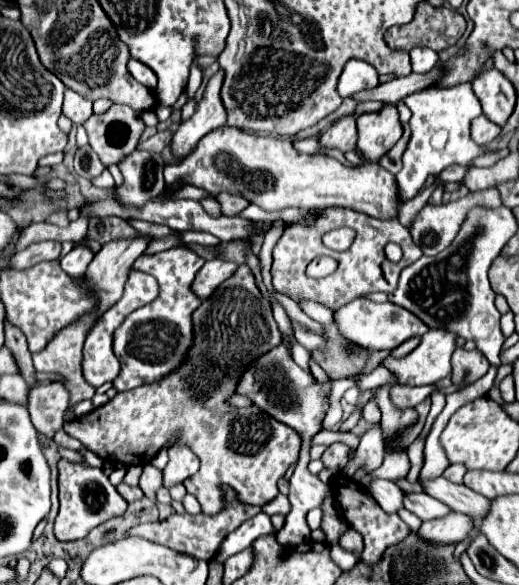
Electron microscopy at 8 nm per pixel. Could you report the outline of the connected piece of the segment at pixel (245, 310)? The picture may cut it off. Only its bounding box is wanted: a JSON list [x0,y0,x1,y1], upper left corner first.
[64,265,300,515]

